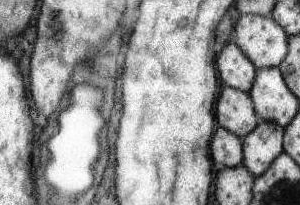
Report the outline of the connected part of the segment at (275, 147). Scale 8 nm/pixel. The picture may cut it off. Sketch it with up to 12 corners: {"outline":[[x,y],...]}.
{"outline":[[259,121],[244,140],[245,168],[261,176],[284,151],[284,128]]}

